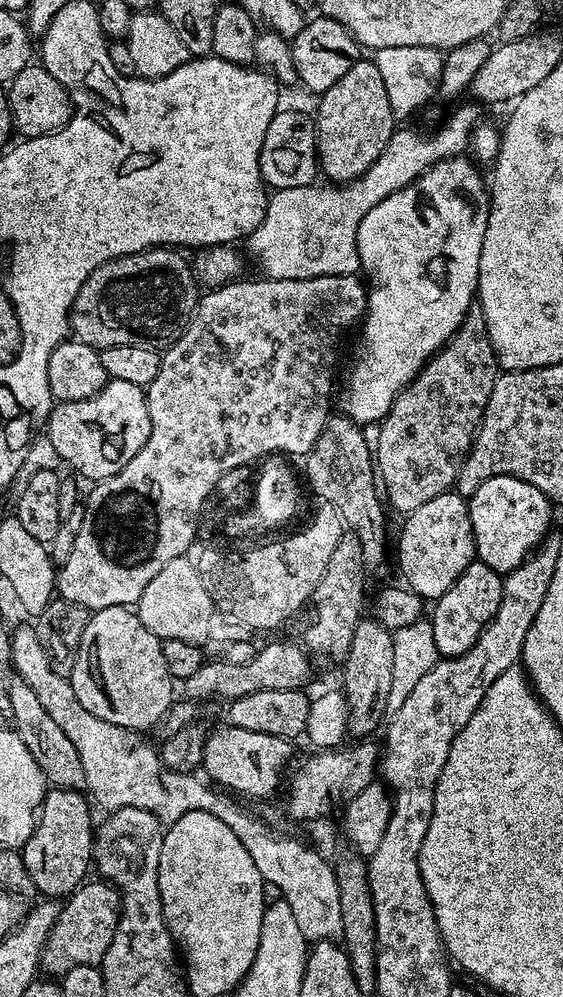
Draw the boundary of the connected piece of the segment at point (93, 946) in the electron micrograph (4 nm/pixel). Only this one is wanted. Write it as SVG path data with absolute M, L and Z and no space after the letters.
M92 878L75 888L63 901L58 918L46 938L46 946L40 955L40 968L49 977L63 978L74 966L99 965L114 938L114 930L120 921L120 894L111 884Z

